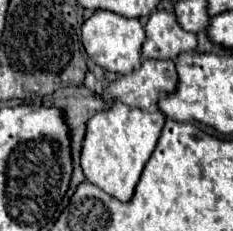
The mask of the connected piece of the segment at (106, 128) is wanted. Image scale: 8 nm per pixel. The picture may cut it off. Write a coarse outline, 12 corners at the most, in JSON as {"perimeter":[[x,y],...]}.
{"perimeter":[[116,100],[86,122],[86,180],[128,202],[166,116]]}

